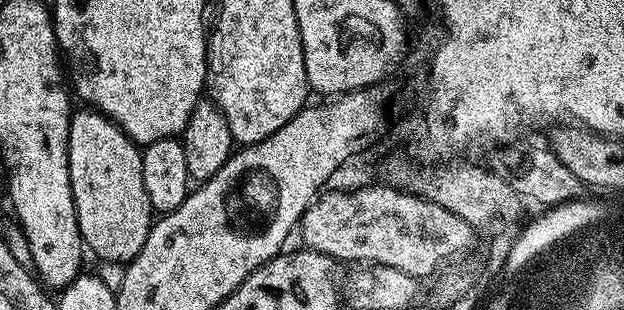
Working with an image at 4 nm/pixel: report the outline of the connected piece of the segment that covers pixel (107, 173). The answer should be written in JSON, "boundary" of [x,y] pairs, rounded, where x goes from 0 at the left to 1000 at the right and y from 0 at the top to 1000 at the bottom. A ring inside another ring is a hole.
{"boundary":[[[127,352],[115,365],[111,400],[111,581],[133,790],[159,829],[160,848],[202,852],[226,813],[226,787],[232,787],[245,726],[245,681],[232,619],[232,581],[226,568],[229,490],[188,397],[157,355]]]}

